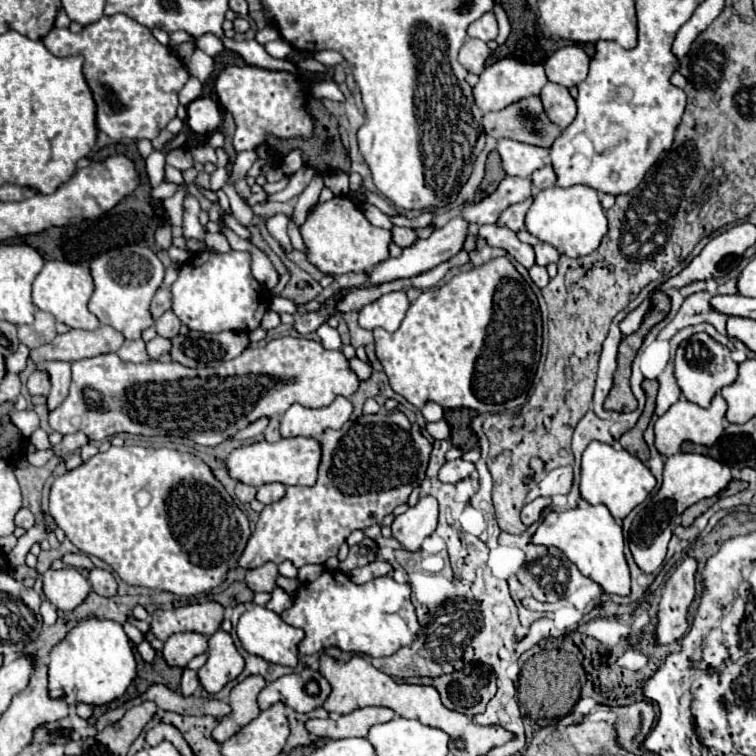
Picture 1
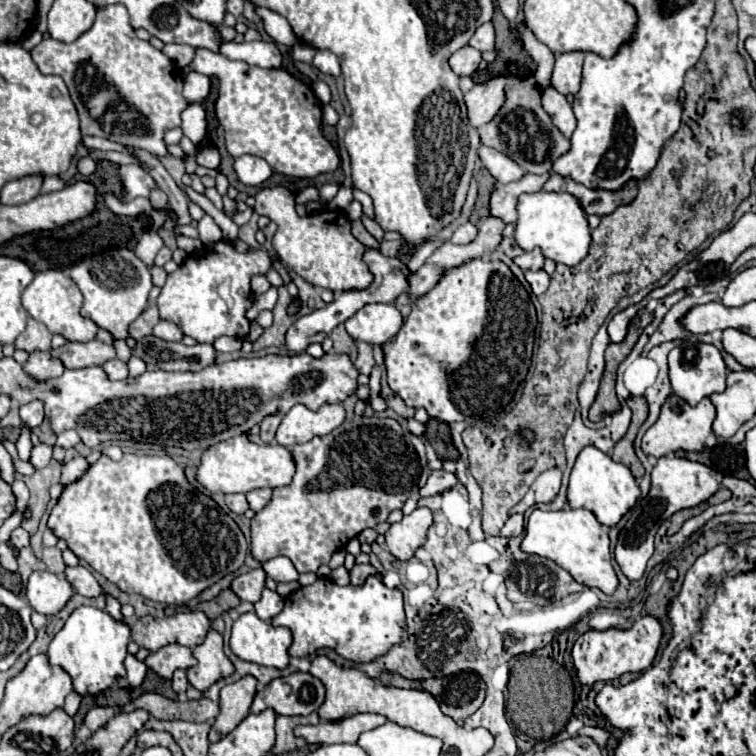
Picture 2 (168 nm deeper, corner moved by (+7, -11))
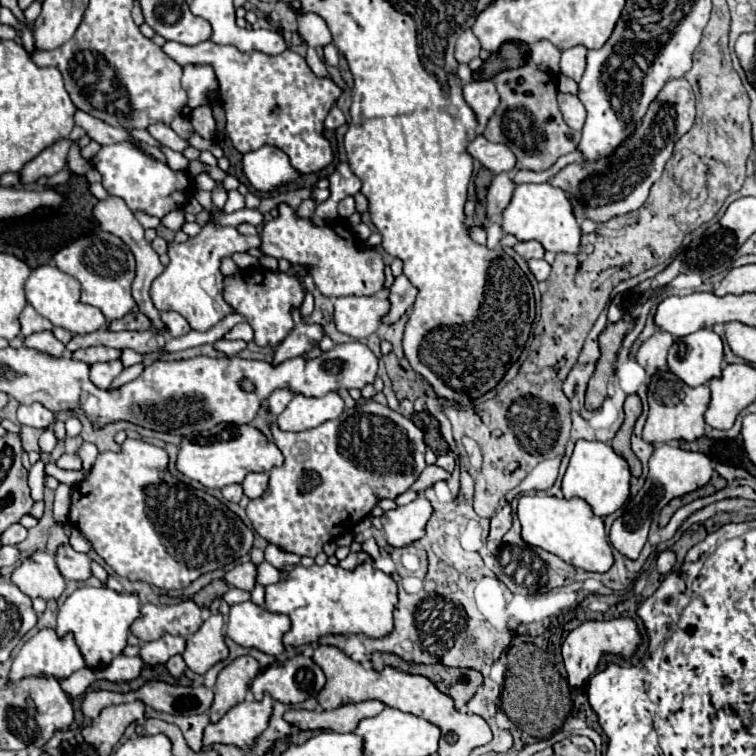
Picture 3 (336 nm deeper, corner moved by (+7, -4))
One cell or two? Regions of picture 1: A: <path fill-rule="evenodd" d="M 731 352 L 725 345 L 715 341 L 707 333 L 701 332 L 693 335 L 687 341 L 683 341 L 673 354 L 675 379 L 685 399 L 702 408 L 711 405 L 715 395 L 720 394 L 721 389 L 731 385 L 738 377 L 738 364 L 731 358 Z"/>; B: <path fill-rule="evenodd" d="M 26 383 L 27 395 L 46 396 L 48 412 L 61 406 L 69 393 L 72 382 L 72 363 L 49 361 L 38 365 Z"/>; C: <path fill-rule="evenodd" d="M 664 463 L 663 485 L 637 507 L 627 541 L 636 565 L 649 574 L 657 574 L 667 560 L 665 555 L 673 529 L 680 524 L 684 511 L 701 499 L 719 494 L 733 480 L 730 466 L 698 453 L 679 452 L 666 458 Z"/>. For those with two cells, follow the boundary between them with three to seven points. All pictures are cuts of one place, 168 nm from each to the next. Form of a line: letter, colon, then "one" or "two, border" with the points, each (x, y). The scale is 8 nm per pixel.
A: one
B: two, border (38, 368), (42, 368), (49, 377), (50, 388), (47, 396)
C: one

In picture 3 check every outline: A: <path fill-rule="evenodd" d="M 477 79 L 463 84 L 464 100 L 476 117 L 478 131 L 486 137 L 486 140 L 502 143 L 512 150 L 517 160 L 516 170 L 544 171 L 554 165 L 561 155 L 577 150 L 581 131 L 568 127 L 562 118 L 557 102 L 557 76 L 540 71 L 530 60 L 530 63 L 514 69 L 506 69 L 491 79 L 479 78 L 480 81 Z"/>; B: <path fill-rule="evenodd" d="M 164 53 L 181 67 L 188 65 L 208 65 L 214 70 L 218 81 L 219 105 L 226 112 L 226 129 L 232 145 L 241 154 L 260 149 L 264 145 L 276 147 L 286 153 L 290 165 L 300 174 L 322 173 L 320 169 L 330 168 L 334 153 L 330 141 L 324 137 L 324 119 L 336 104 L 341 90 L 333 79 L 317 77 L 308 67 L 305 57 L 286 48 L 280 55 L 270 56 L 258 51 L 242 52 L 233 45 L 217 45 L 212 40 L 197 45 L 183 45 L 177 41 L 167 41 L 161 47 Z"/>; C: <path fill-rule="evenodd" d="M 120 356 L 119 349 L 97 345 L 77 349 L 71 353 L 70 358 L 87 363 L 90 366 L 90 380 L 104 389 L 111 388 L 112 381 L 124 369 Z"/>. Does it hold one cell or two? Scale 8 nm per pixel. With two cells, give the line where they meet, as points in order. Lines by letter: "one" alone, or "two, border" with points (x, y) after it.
A: two, border (493, 78), (499, 102), (481, 131)
B: one
C: two, border (118, 359), (98, 361), (90, 366)

